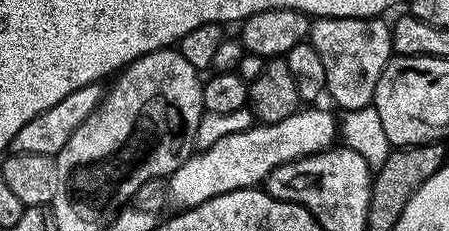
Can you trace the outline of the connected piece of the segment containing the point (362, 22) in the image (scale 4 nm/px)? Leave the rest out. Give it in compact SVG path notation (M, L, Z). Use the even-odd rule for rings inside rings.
M319 17L311 24L309 42L325 65L326 94L343 111L372 106L377 81L393 57L391 28L383 17Z

